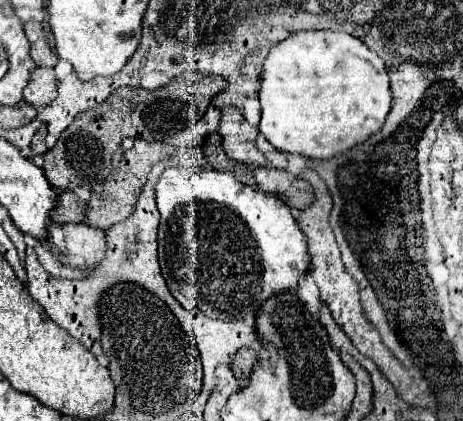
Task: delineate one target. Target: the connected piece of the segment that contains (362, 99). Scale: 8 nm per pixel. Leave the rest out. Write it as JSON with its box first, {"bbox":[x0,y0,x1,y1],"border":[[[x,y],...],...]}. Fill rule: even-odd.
{"bbox":[260,30,392,160],"border":[[[332,30],[290,34],[264,60],[260,132],[280,152],[330,160],[364,144],[384,126],[392,92],[384,62],[362,40]]]}

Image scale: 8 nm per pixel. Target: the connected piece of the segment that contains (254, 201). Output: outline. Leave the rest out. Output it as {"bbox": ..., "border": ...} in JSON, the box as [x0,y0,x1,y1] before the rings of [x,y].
{"bbox":[156,168,310,322],"border":[[[166,168],[158,186],[156,186],[156,202],[158,202],[158,210],[162,214],[160,218],[160,228],[158,228],[158,256],[160,256],[160,268],[162,268],[162,276],[168,284],[168,290],[172,292],[172,296],[190,310],[198,310],[210,318],[216,320],[224,320],[224,322],[232,322],[232,320],[242,320],[248,314],[256,314],[262,306],[262,302],[266,302],[268,298],[280,294],[280,292],[288,292],[288,290],[296,290],[298,288],[298,280],[302,274],[306,274],[310,270],[310,256],[308,256],[308,246],[306,246],[306,236],[300,230],[298,222],[292,216],[292,210],[278,200],[276,196],[266,194],[264,190],[254,190],[238,180],[234,180],[234,176],[230,172],[214,172],[214,170],[202,170],[202,168]]]}

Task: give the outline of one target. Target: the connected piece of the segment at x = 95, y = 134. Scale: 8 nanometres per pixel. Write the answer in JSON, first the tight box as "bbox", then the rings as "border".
{"bbox":[44,72,226,190],"border":[[[186,72],[174,78],[168,86],[155,90],[118,88],[106,102],[94,110],[78,114],[78,118],[62,132],[52,150],[44,154],[44,174],[58,190],[74,190],[80,186],[98,188],[112,172],[112,156],[124,138],[142,138],[146,142],[166,140],[190,124],[198,122],[212,98],[226,90],[226,80],[206,76],[202,72]]]}

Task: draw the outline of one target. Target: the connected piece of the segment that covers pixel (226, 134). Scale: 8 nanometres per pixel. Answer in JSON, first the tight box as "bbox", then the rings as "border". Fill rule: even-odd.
{"bbox":[220,108,268,166],"border":[[[224,108],[220,120],[220,136],[226,154],[248,166],[268,166],[264,154],[256,146],[258,128],[250,126],[238,108]]]}

